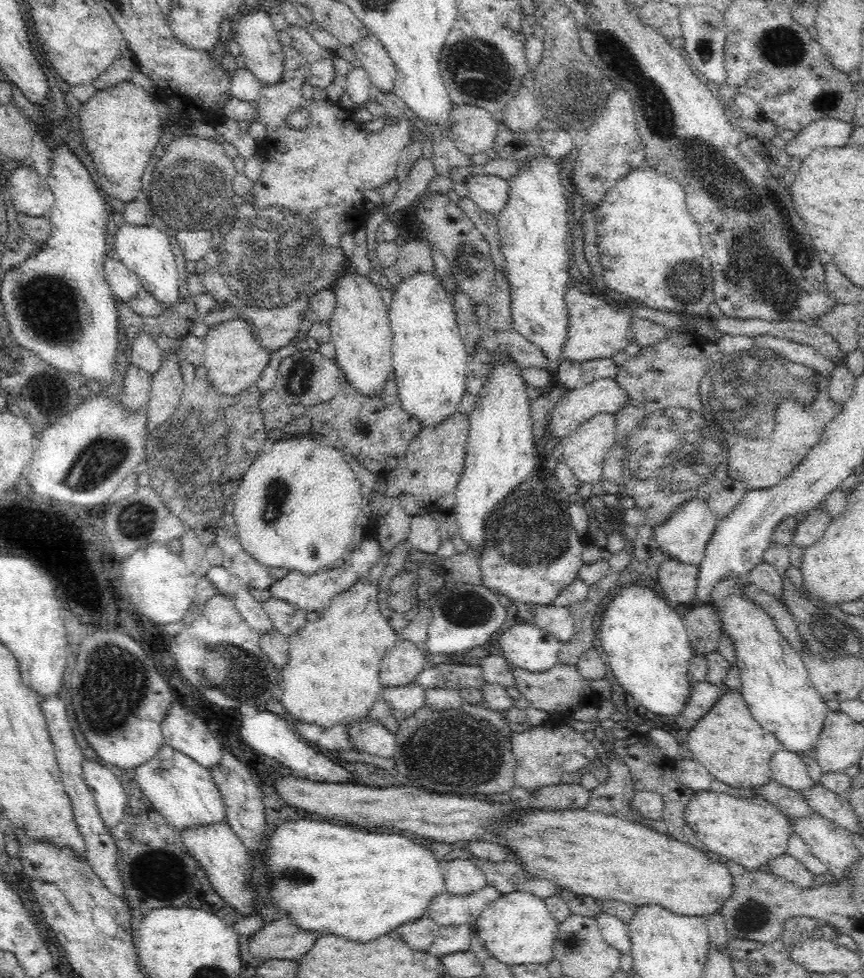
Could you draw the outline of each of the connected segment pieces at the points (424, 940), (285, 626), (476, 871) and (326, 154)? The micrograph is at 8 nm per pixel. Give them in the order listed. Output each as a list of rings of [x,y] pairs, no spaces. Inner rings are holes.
[[[430,917],[410,921],[395,928],[405,943],[415,951],[427,951],[440,934],[440,925]]]
[[[270,598],[261,602],[262,608],[272,619],[272,626],[289,637],[293,632],[306,626],[306,611],[288,604],[285,600]]]
[[[456,858],[442,861],[441,866],[446,889],[454,895],[470,895],[488,884],[480,866],[470,860]]]
[[[290,46],[284,48],[283,55],[282,78],[276,84],[261,85],[260,96],[254,101],[254,120],[265,128],[264,138],[256,142],[264,170],[244,197],[244,204],[238,207],[230,232],[222,232],[220,236],[224,234],[224,238],[218,238],[216,246],[204,258],[195,261],[195,273],[206,288],[205,292],[240,310],[240,317],[250,325],[254,338],[271,353],[302,336],[299,323],[304,319],[310,299],[319,290],[332,288],[348,266],[340,238],[364,224],[367,212],[364,191],[379,189],[394,180],[402,148],[411,137],[421,139],[410,119],[398,119],[396,124],[386,124],[380,134],[370,134],[362,131],[357,122],[354,124],[352,112],[340,107],[338,102],[328,98],[304,99],[300,88],[310,75],[308,63]],[[301,108],[310,110],[311,122],[300,130],[291,130],[284,120],[289,112]]]

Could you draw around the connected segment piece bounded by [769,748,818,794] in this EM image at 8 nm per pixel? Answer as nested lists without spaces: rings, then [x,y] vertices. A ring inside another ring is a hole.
[[[782,748],[777,750],[769,762],[771,768],[771,778],[779,785],[786,786],[788,789],[802,791],[817,785],[806,770],[806,765],[802,758],[796,753],[788,752]]]

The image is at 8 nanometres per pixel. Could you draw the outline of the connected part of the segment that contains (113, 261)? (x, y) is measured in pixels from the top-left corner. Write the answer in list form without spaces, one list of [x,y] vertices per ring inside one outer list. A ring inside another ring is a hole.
[[[110,253],[105,258],[104,268],[109,287],[118,302],[126,302],[138,294],[141,287],[138,275],[132,272],[115,255]]]

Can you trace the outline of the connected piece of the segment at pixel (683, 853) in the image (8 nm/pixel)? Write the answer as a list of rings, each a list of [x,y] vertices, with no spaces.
[[[534,808],[517,819],[514,817],[502,823],[497,830],[497,839],[500,838],[505,840],[530,875],[555,882],[578,896],[590,896],[596,900],[608,898],[635,907],[660,905],[682,916],[702,916],[720,912],[736,890],[728,868],[712,858],[708,860],[706,852],[684,844],[691,840],[678,842],[678,839],[674,840],[666,833],[659,834],[643,823],[589,808],[559,811]]]

